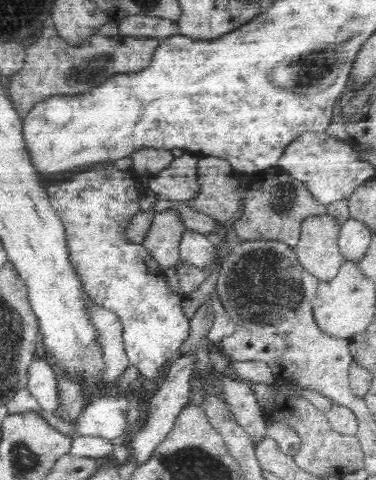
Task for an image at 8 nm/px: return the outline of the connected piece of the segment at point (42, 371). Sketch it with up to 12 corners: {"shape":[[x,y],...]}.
{"shape":[[35,356],[28,367],[27,386],[46,412],[60,406],[52,364]]}

